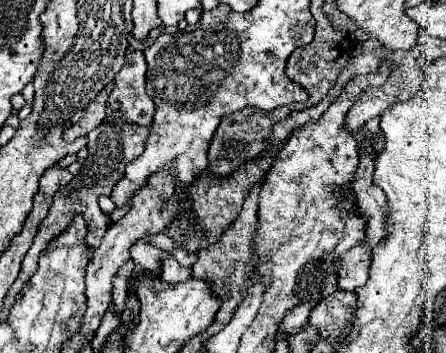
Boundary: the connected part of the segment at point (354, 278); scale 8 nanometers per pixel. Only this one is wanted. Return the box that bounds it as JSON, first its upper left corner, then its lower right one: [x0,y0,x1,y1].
[339,242,371,292]

